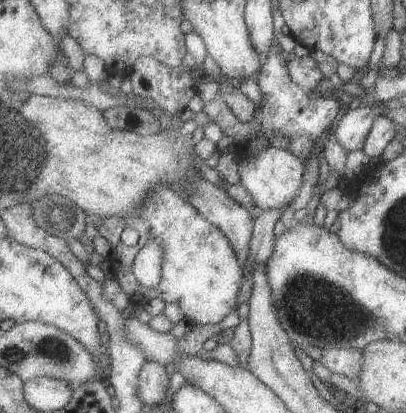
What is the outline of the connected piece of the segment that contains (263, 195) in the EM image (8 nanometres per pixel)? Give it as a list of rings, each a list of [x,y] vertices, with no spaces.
[[[272,146],[264,148],[256,156],[246,154],[238,164],[241,185],[254,199],[255,206],[264,210],[283,210],[289,207],[298,198],[305,170],[305,161],[294,156],[288,149]]]

